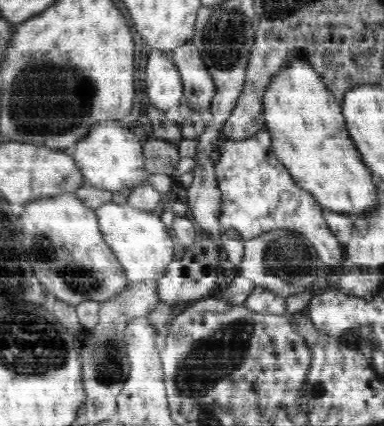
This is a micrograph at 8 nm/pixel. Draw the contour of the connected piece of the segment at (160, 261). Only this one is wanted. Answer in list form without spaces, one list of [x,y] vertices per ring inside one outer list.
[[[108,202],[95,211],[98,211],[97,219],[102,225],[102,237],[113,249],[114,256],[125,270],[130,285],[157,280],[164,275],[174,259],[174,241],[170,238],[169,230],[160,220],[160,216],[133,208],[128,203],[124,205]]]

